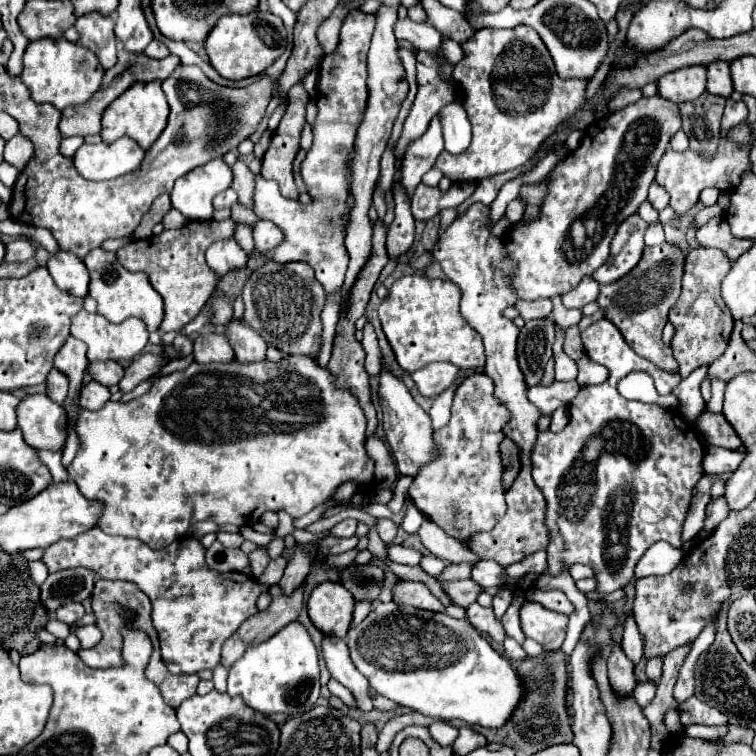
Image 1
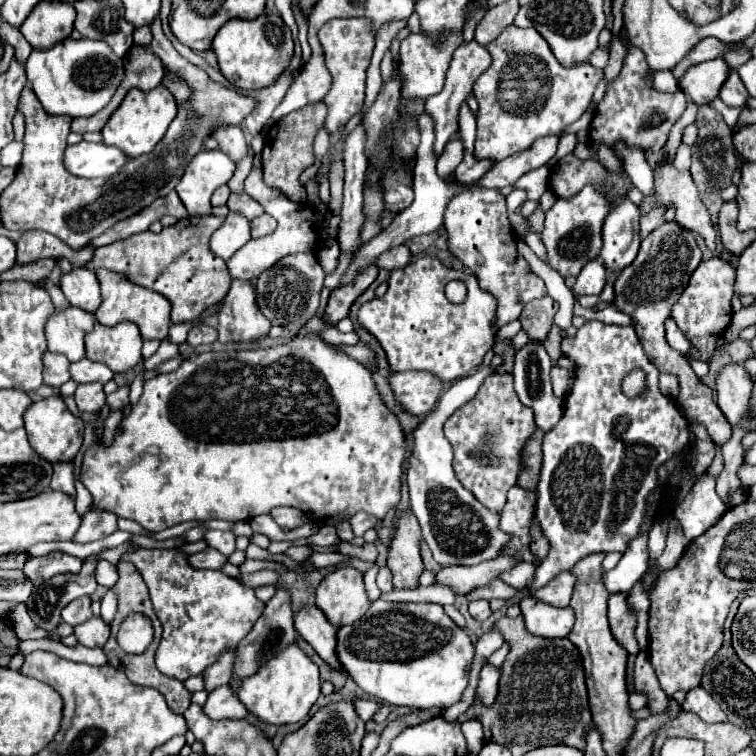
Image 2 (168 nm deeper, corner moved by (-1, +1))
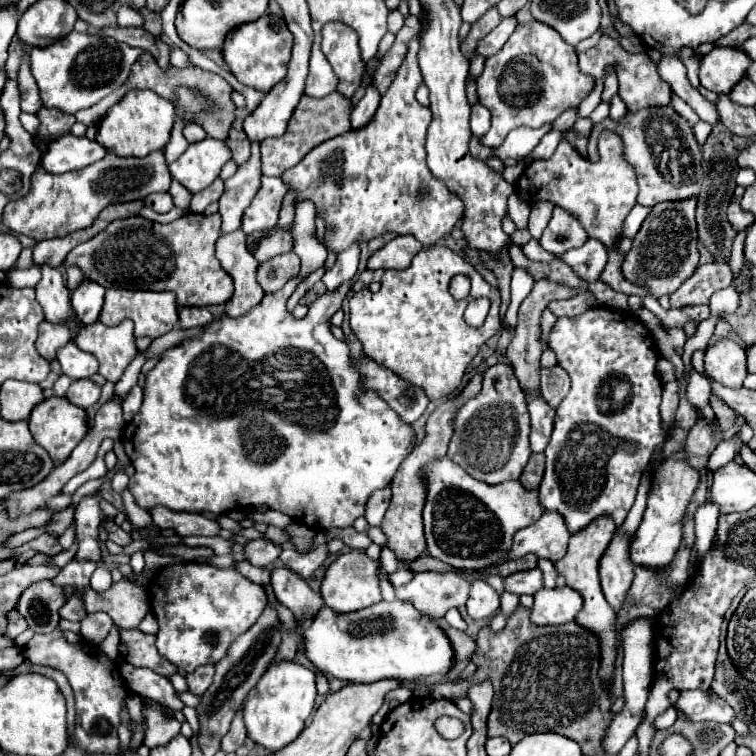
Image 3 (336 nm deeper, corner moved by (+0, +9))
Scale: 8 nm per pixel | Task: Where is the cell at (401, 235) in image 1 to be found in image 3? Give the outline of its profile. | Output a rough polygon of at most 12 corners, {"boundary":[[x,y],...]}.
{"boundary":[[397,236],[369,260],[373,270],[403,270],[421,250],[413,236]]}

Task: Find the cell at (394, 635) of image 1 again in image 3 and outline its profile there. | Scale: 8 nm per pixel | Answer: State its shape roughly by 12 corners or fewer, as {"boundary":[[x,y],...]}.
{"boundary":[[393,600],[303,630],[343,682],[433,686],[455,666],[439,620]]}

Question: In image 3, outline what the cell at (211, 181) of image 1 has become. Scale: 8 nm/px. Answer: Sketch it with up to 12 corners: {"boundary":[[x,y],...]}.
{"boundary":[[205,138],[169,166],[191,194],[205,190],[231,160],[223,140]]}

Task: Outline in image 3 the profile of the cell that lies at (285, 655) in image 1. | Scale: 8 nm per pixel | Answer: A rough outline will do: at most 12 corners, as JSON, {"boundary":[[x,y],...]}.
{"boundary":[[273,662],[247,694],[253,742],[277,752],[315,704],[315,674]]}

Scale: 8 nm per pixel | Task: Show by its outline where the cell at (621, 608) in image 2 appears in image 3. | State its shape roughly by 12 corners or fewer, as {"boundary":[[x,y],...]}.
{"boundary":[[613,536],[599,562],[601,588],[615,612],[633,582],[627,536]]}

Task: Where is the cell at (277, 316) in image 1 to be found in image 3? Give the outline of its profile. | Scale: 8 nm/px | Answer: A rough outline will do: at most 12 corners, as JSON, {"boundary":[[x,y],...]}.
{"boundary":[[289,232],[273,234],[255,250],[257,262],[293,252]]}

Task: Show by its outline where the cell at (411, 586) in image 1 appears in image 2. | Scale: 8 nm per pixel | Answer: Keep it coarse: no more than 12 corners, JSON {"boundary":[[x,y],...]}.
{"boundary":[[400,510],[388,548],[394,588],[416,588],[424,570],[422,532]]}

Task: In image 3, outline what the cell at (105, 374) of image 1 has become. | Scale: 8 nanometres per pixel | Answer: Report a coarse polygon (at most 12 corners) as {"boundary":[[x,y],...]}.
{"boundary":[[69,342],[57,350],[63,374],[71,380],[99,372],[93,354]]}

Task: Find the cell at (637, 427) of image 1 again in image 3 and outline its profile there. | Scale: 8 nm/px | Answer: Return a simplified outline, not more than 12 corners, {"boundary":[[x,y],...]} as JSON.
{"boundary":[[591,308],[549,336],[571,390],[539,502],[621,526],[665,440],[655,342]]}

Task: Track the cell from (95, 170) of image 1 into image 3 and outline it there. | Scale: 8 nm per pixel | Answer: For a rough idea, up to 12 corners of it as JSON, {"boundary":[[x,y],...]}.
{"boundary":[[63,134],[43,154],[53,174],[81,170],[107,148],[87,136]]}

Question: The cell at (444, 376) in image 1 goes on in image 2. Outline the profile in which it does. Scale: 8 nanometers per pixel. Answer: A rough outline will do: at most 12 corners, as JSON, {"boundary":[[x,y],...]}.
{"boundary":[[424,372],[388,378],[394,400],[412,416],[430,414],[442,392]]}

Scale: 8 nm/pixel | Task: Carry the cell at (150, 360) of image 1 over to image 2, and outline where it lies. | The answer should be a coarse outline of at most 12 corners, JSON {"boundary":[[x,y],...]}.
{"boundary":[[128,386],[118,388],[106,398],[110,410],[128,406]]}

